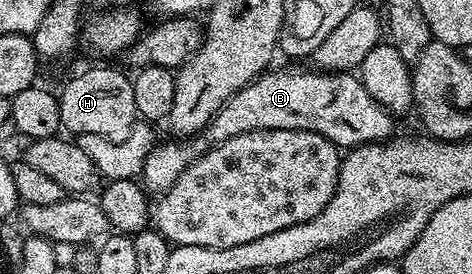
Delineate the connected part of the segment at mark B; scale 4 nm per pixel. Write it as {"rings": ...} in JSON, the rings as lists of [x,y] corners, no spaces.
{"rings":[[[274,69],[260,73],[244,89],[234,93],[219,108],[217,115],[213,115],[201,135],[178,143],[171,140],[163,145],[162,142],[152,149],[145,159],[142,180],[152,190],[165,191],[199,156],[207,152],[209,146],[219,145],[237,135],[258,129],[300,129],[320,133],[336,147],[354,147],[376,139],[387,139],[396,132],[396,118],[385,107],[381,107],[381,103],[377,103],[369,91],[365,91],[354,72],[315,71],[311,74],[298,73],[295,69]]]}

